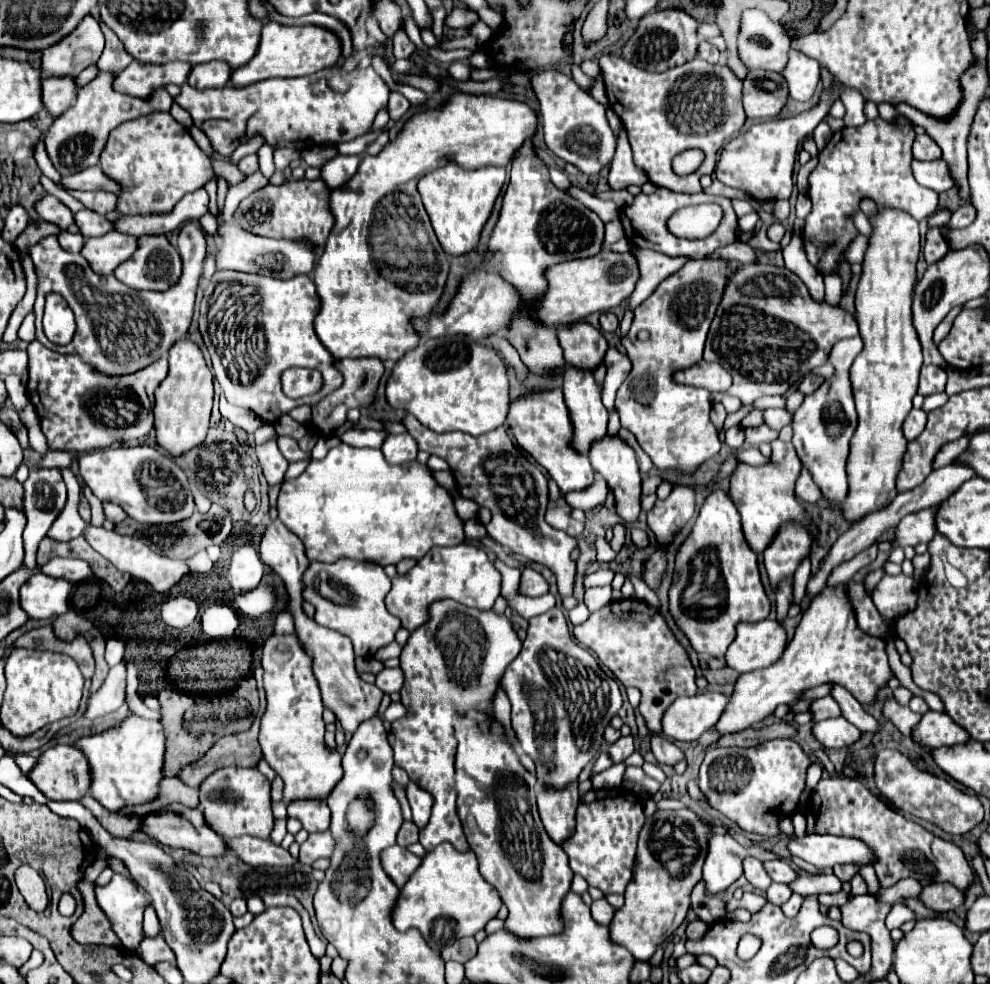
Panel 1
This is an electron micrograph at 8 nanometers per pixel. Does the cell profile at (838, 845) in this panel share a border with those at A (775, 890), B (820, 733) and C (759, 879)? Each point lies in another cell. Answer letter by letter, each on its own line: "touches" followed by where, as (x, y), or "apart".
A: apart
B: apart
C: apart

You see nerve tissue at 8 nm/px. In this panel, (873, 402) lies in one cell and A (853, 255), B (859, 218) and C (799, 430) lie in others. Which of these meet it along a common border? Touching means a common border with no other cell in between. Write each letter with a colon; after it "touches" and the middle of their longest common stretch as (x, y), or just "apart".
A: touches (865, 250)
B: touches (872, 227)
C: touches (857, 419)

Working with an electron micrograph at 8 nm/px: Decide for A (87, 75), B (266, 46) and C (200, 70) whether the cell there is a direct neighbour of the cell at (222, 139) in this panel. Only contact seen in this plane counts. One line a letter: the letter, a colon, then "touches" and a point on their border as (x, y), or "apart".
A: apart
B: touches (285, 77)
C: touches (207, 87)

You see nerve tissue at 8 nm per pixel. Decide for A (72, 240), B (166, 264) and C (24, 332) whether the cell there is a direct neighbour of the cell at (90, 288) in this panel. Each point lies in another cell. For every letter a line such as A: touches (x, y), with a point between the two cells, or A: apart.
A: touches (64, 248)
B: touches (155, 290)
C: touches (34, 324)

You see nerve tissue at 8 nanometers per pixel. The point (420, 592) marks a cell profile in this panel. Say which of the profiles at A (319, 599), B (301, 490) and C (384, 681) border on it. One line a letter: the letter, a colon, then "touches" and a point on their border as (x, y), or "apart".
A: touches (386, 606)
B: touches (439, 546)
C: apart

